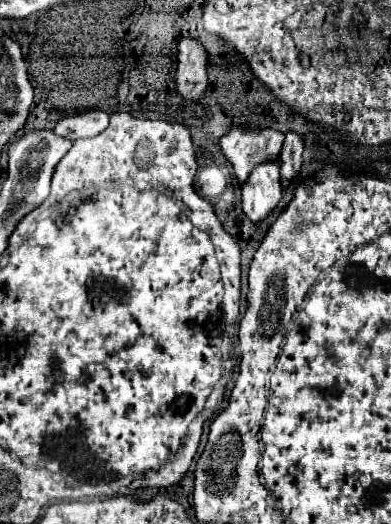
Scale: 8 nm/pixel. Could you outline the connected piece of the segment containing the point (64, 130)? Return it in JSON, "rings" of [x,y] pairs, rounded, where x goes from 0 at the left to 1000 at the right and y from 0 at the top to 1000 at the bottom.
{"rings":[[[228,208],[228,212],[192,216],[192,219],[156,227],[141,242],[141,254],[192,269],[192,265],[207,265],[207,261],[243,261],[274,239],[279,239],[279,216],[274,212]]]}

